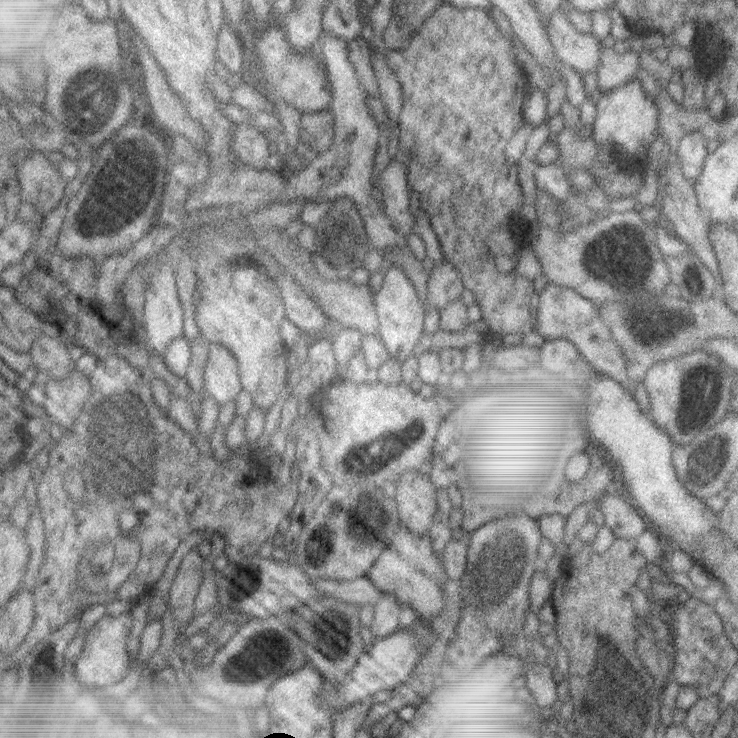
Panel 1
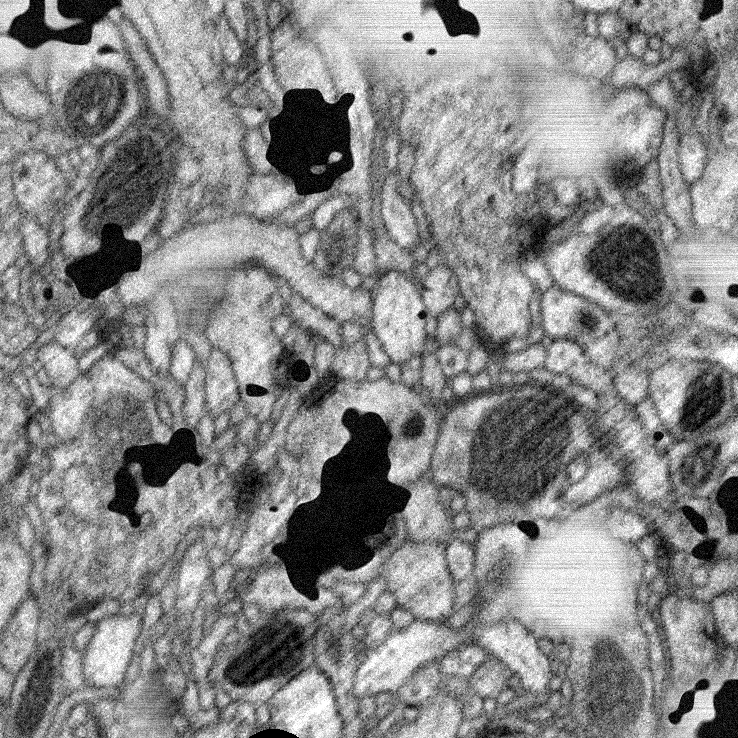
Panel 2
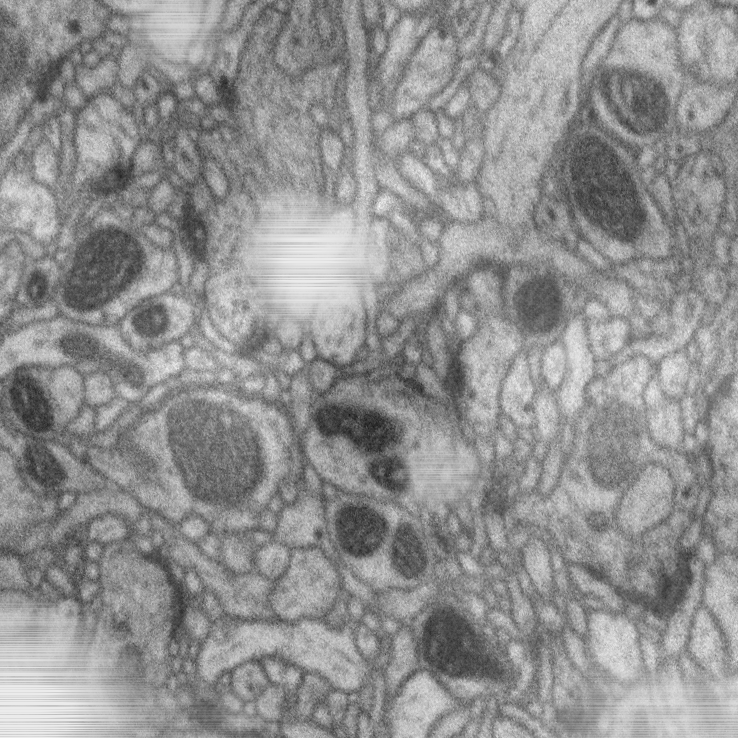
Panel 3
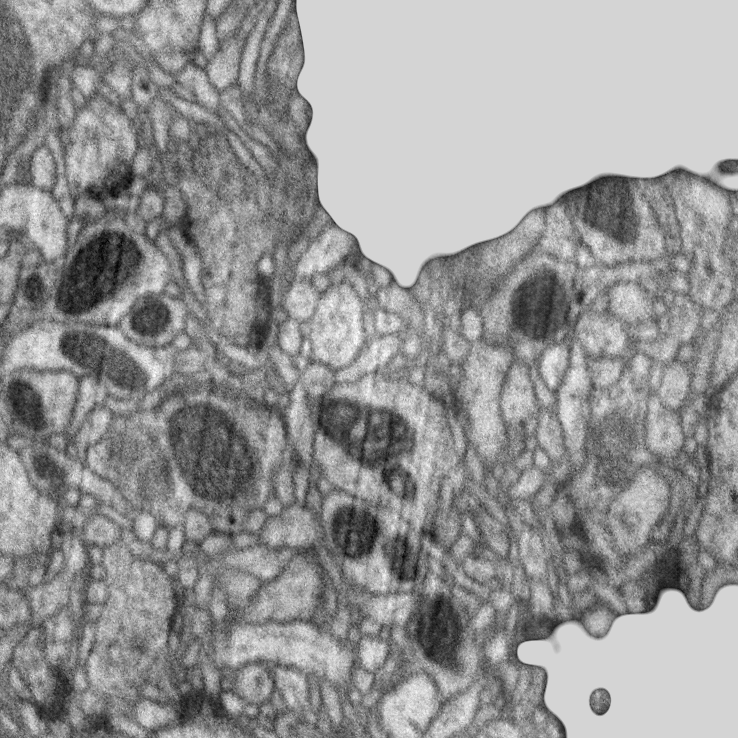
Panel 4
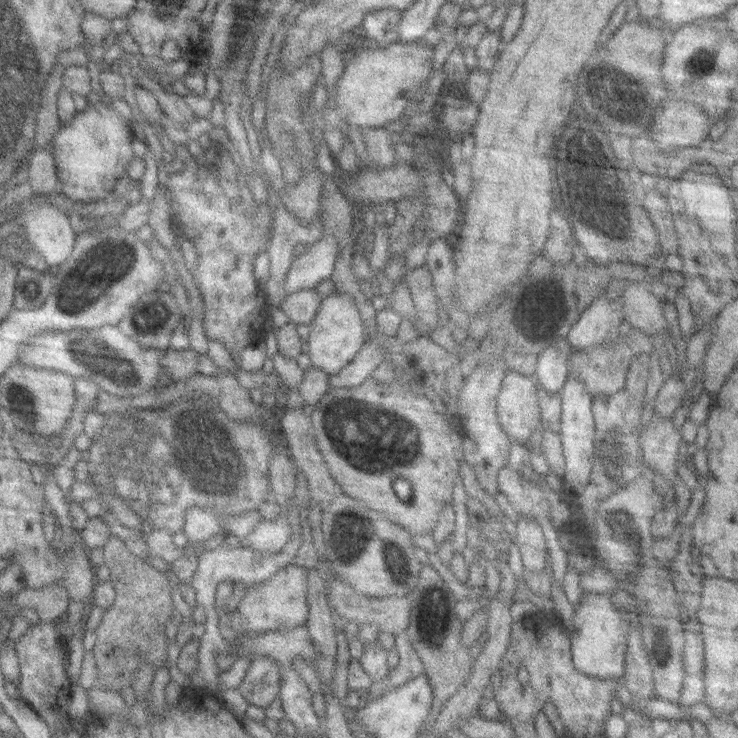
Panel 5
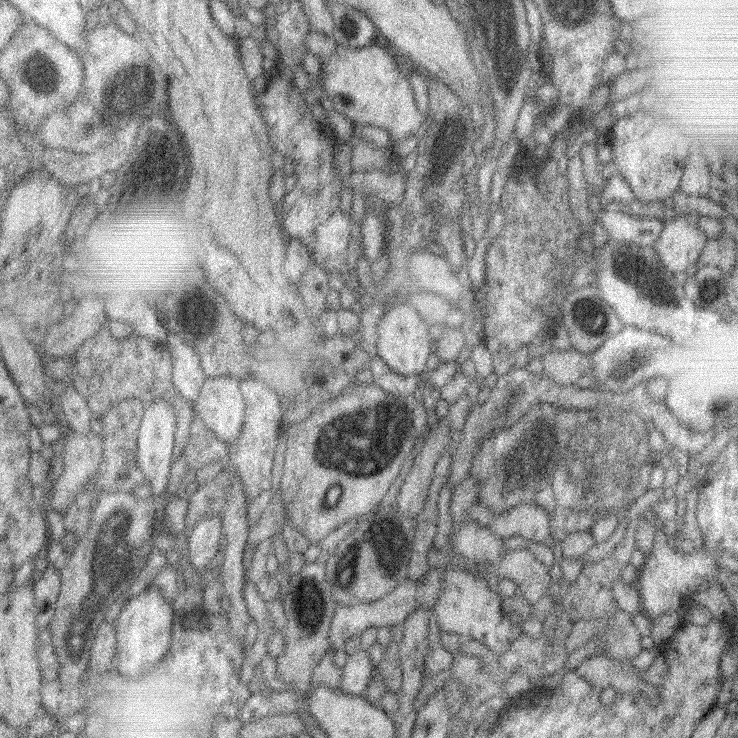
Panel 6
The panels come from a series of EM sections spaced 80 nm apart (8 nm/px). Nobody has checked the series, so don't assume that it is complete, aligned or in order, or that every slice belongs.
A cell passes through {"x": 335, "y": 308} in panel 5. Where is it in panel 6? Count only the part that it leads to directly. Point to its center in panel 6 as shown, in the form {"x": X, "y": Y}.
{"x": 404, "y": 341}

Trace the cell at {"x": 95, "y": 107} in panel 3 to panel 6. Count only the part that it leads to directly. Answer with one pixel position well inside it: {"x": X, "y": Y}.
{"x": 652, "y": 152}

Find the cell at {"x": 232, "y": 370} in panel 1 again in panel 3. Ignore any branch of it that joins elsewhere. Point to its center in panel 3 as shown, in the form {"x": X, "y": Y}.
{"x": 516, "y": 395}

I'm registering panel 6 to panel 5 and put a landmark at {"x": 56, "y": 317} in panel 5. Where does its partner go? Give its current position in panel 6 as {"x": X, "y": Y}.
{"x": 681, "y": 317}

